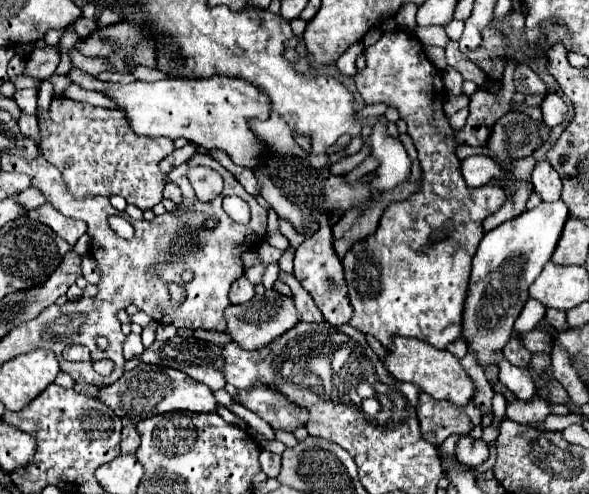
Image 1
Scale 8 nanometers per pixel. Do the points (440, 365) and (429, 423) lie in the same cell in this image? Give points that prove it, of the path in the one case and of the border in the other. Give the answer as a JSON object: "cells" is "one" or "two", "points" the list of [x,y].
{"cells":"two","points":[[421,392],[425,392],[438,400],[447,400],[459,407],[467,406],[473,401]]}

